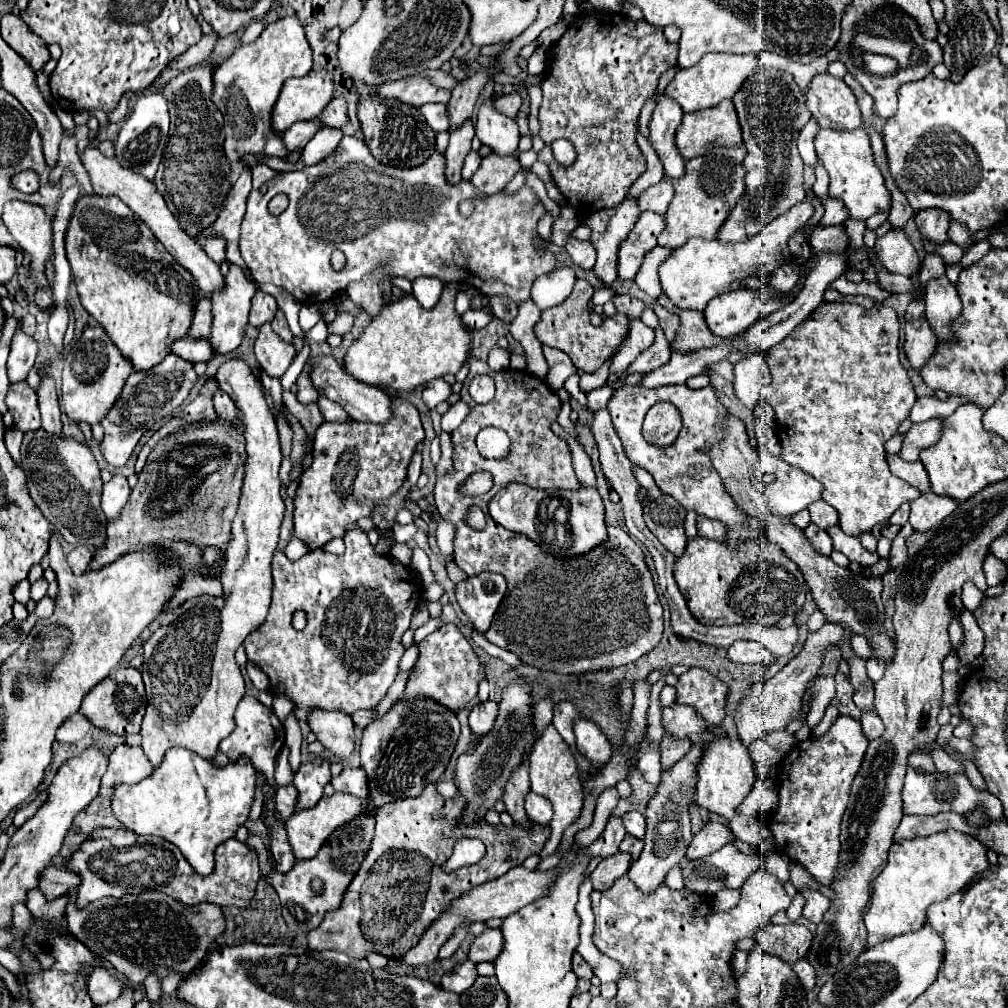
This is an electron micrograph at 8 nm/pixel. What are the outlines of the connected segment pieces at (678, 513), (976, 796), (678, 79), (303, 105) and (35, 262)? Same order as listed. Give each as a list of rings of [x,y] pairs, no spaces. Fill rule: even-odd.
[[[660,496],[658,500],[644,504],[646,526],[674,556],[682,556],[686,548],[684,518],[684,508],[680,508],[680,502],[672,496]]]
[[[908,766],[902,798],[904,798],[904,806],[902,806],[904,814],[924,814],[924,816],[928,816],[928,814],[940,814],[940,812],[964,814],[972,806],[982,806],[992,820],[1002,820],[1004,818],[1002,802],[996,796],[992,796],[990,792],[978,792],[978,790],[974,790],[970,786],[966,774],[940,774],[940,772],[922,774],[916,768]]]
[[[708,54],[704,56],[696,68],[688,68],[688,70],[678,70],[678,74],[674,76],[674,80],[666,86],[666,96],[672,98],[674,102],[680,104],[680,108],[688,114],[688,112],[696,112],[696,110],[706,110],[712,106],[718,106],[724,98],[732,98],[738,90],[740,84],[752,76],[752,72],[758,70],[758,58],[754,54]]]
[[[310,70],[304,78],[288,78],[272,114],[276,132],[284,132],[294,122],[316,118],[334,98],[334,80],[328,70]]]
[[[10,200],[4,206],[2,220],[24,252],[32,256],[32,280],[36,288],[48,286],[44,264],[52,250],[52,216],[38,204]]]

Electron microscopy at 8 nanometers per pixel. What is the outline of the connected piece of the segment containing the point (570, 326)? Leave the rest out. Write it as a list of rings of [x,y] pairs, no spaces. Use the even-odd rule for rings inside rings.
[[[578,280],[572,296],[568,300],[564,300],[562,304],[544,310],[540,322],[536,324],[536,338],[542,344],[548,344],[552,348],[566,352],[572,358],[574,366],[588,374],[596,372],[600,366],[610,362],[614,358],[614,354],[618,352],[618,346],[624,342],[624,338],[630,332],[628,318],[620,312],[616,312],[612,318],[606,318],[600,326],[592,326],[590,316],[588,316],[590,298],[592,298],[592,284],[588,284],[586,280]]]

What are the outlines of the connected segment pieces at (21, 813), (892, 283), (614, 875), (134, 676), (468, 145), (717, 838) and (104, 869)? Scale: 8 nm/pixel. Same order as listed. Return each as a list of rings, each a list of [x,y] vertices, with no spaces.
[[[38,800],[32,802],[32,804],[28,804],[26,808],[18,808],[18,810],[14,812],[14,826],[20,828],[26,820],[30,820],[30,818],[36,814],[36,810],[38,810]]]
[[[878,268],[878,284],[890,292],[908,292],[908,294],[914,294],[916,298],[924,298],[924,292],[918,292],[908,276],[888,274],[882,268]]]
[[[626,852],[604,858],[590,874],[594,890],[608,890],[618,878],[622,878],[628,872],[630,864],[632,864],[632,856],[628,856]]]
[[[118,668],[114,674],[104,678],[94,686],[82,700],[80,714],[84,714],[96,728],[108,730],[112,734],[134,734],[140,732],[140,724],[146,712],[146,692],[142,674],[138,668]]]
[[[470,118],[462,126],[452,130],[450,134],[450,144],[448,144],[448,150],[444,152],[448,156],[448,182],[450,184],[456,184],[462,180],[460,172],[462,172],[466,154],[472,150],[472,138],[474,138],[474,124]]]
[[[708,822],[692,840],[692,844],[688,846],[688,858],[694,860],[694,858],[700,858],[700,856],[708,856],[716,850],[720,850],[722,846],[734,842],[742,852],[748,852],[750,848],[740,842],[740,840],[734,840],[734,834],[732,830],[728,828],[728,824],[722,824],[722,822]]]
[[[98,828],[94,836],[74,852],[68,862],[68,870],[82,876],[76,900],[78,906],[86,906],[104,896],[120,898],[122,894],[154,890],[164,892],[188,906],[210,902],[218,906],[246,908],[260,880],[256,852],[236,838],[226,840],[224,844],[220,844],[220,848],[216,848],[216,868],[212,876],[196,876],[196,872],[192,872],[192,866],[174,844],[168,844],[166,840],[154,836],[138,836],[126,828]]]

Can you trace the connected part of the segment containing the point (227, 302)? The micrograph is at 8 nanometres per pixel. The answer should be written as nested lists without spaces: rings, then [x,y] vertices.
[[[230,264],[230,272],[224,278],[224,286],[212,296],[212,300],[214,300],[214,310],[212,310],[214,312],[214,324],[212,324],[212,336],[208,340],[218,350],[218,354],[228,354],[242,344],[244,330],[248,324],[248,314],[250,314],[250,300],[252,300],[256,290],[258,290],[256,284],[248,280],[244,268]]]

